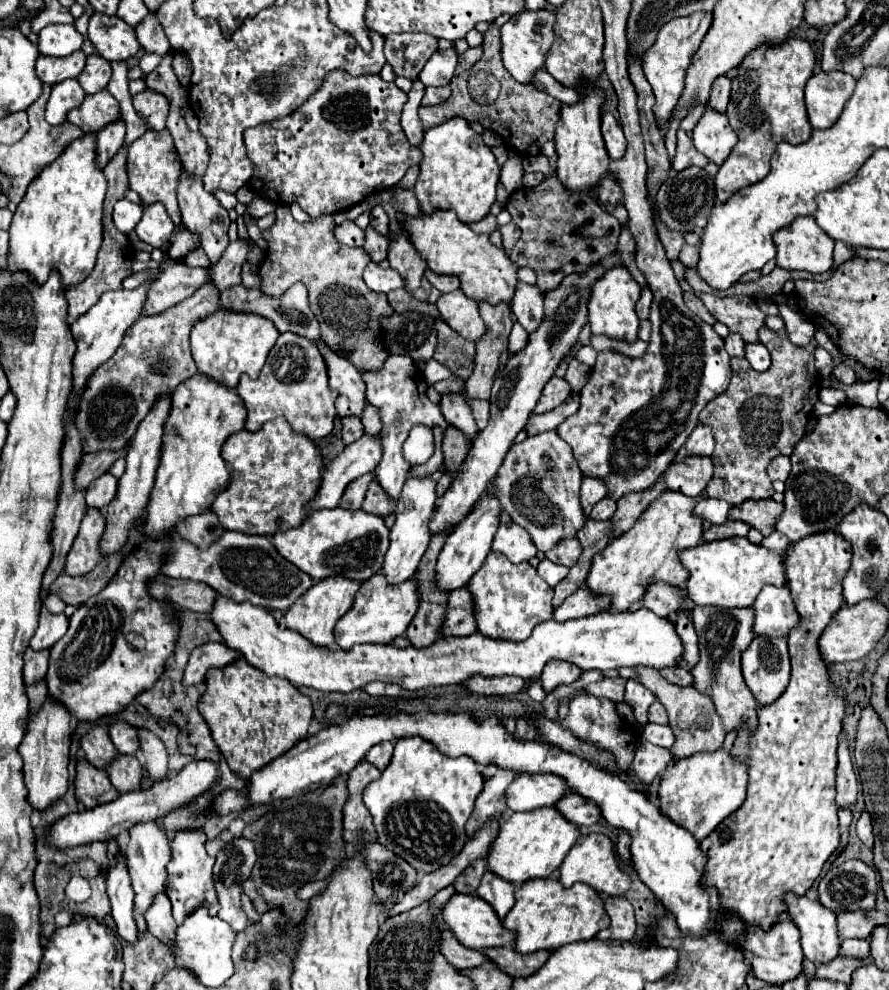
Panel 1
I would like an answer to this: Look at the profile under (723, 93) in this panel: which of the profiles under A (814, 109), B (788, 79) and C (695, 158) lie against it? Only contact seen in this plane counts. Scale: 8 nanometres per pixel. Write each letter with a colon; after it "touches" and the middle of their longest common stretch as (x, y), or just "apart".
A: apart
B: touches (730, 95)
C: apart

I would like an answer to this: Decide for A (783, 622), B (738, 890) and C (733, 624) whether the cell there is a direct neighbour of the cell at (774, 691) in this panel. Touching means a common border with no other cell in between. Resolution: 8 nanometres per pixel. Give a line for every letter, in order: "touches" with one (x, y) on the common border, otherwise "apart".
A: touches (770, 637)
B: touches (789, 678)
C: touches (742, 673)

